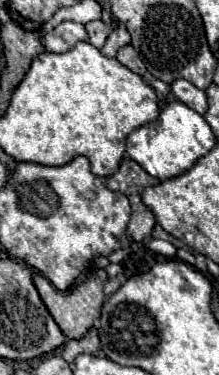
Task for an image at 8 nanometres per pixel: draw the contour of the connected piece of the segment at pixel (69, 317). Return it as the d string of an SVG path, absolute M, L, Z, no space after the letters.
M96 268L94 274L88 276L88 280L84 280L80 284L74 284L66 292L62 292L62 290L54 288L50 284L50 280L44 278L42 274L34 274L34 286L36 286L42 302L46 304L50 316L60 326L64 336L68 336L68 338L82 338L88 332L88 328L92 326L92 322L98 318L100 308L102 308L102 298L104 298L104 292L102 292L104 282L106 282L106 272Z

